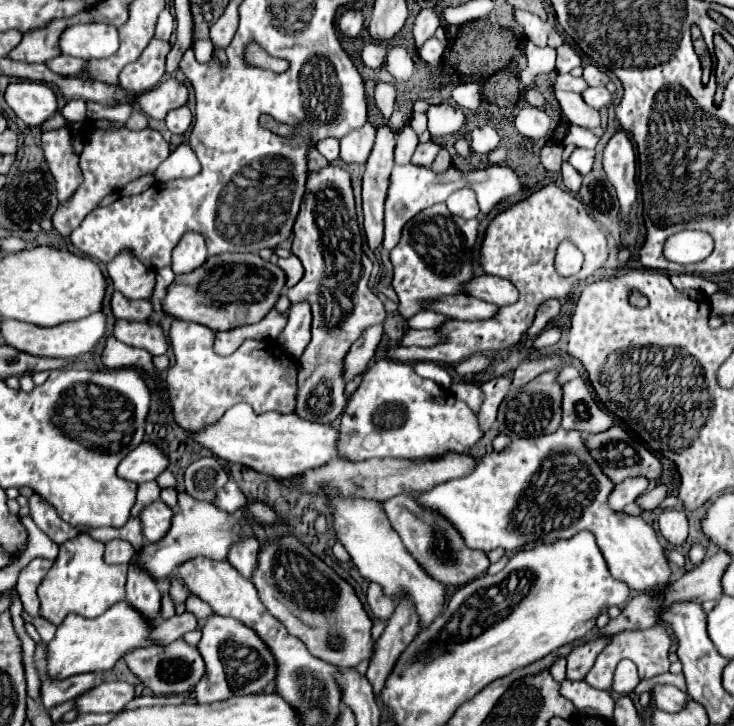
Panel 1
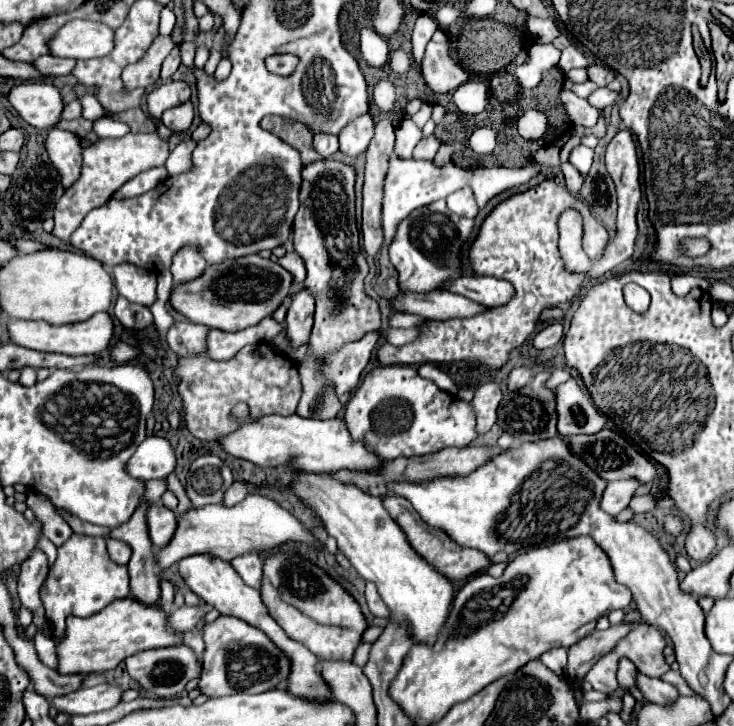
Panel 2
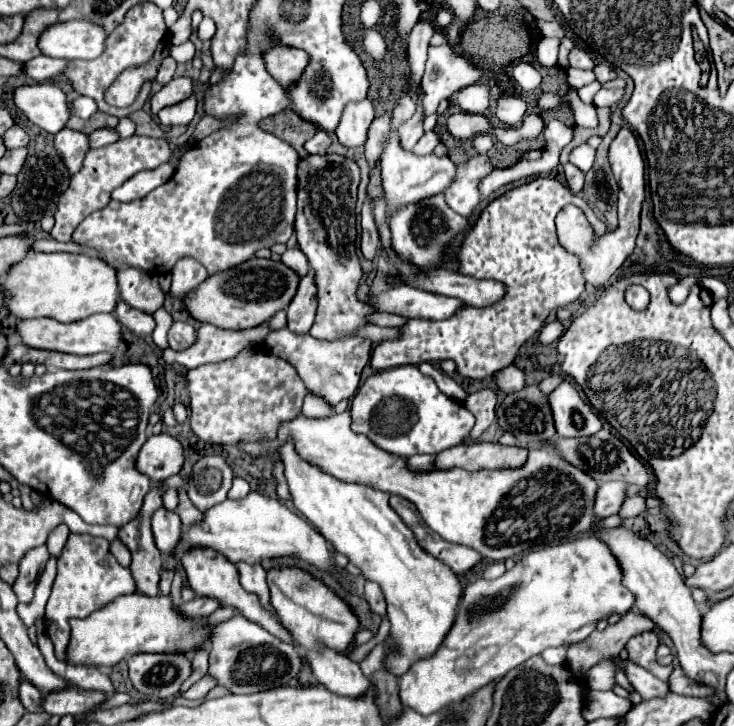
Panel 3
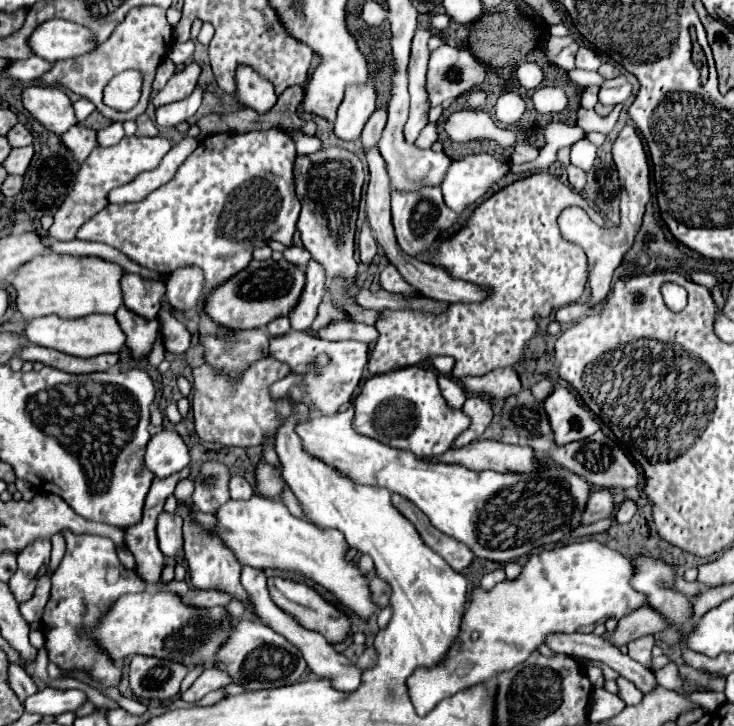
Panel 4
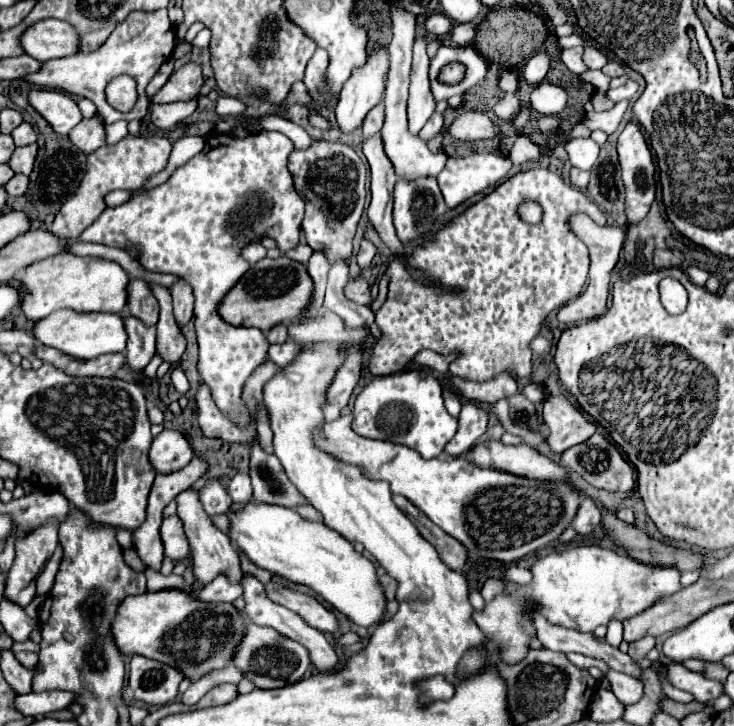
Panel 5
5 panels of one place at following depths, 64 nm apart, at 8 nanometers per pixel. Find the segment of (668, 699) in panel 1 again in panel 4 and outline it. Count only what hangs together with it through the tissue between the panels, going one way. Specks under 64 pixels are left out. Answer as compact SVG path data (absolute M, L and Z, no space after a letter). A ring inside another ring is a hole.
M596 634L548 636L548 646L558 654L580 656L580 658L596 660L596 662L602 662L602 664L610 666L612 670L620 672L626 680L634 682L634 686L642 694L648 694L658 686L656 676L650 670L646 670L642 664L638 664L630 656L622 654L618 648L608 644L608 640L604 640Z

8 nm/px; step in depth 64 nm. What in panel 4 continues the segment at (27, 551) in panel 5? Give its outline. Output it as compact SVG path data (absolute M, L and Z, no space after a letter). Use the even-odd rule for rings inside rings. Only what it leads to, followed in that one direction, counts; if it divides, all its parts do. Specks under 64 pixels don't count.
M40 540L40 544L30 544L24 552L20 552L18 570L8 582L18 602L26 602L28 598L32 598L38 574L46 566L48 558L50 558L50 540Z

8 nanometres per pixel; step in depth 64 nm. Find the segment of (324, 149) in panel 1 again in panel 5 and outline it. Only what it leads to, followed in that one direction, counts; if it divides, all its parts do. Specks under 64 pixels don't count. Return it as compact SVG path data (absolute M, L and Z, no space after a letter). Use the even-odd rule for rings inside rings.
M268 116L268 118L262 122L262 130L278 130L278 132L286 134L286 136L294 142L294 146L296 146L298 150L306 150L306 148L310 148L312 142L314 142L314 138L312 138L302 126L298 126L298 124L290 122L290 120L278 118L278 116Z

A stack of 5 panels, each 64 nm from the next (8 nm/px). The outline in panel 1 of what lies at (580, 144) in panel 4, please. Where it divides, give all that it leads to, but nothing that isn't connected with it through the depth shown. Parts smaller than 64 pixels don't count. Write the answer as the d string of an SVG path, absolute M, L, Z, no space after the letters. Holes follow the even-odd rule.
M576 148L568 160L582 176L586 176L590 170L592 170L592 164L594 164L594 150L588 150L588 148Z

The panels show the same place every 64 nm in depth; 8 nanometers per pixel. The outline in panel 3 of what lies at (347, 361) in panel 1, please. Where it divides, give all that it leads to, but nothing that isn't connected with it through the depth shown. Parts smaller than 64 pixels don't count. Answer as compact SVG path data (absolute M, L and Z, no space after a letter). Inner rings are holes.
M288 328L274 330L266 346L270 348L272 354L288 360L300 374L300 378L306 384L306 390L324 396L328 404L336 406L344 398L352 398L358 384L360 384L360 372L364 366L370 362L370 350L372 350L372 340L368 338L348 338L348 340L338 340L338 342L324 342L316 340L312 336L296 336Z

